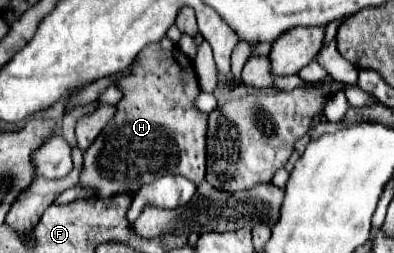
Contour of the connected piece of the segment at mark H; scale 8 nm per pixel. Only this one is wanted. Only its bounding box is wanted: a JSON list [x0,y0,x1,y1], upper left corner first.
[77,37,209,199]

